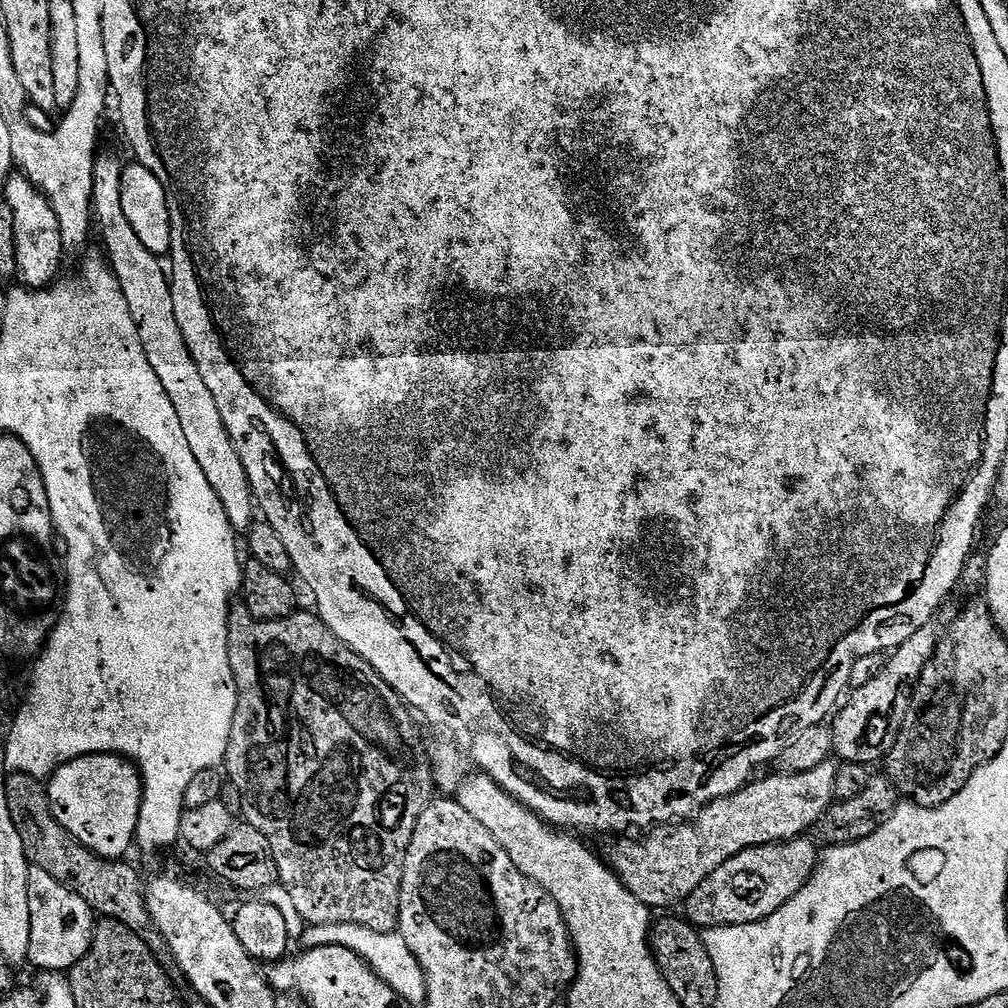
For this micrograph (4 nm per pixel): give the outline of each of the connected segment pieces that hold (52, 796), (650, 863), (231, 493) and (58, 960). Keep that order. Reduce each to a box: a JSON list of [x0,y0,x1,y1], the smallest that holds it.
[[46,754,144,860],[606,762,837,910],[92,156,258,533],[27,866,97,974]]

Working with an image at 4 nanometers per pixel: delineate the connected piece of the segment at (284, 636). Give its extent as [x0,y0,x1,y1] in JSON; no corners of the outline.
[223,610,434,932]

